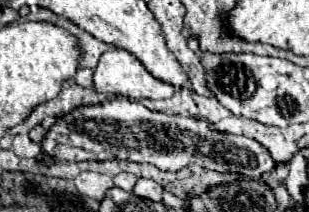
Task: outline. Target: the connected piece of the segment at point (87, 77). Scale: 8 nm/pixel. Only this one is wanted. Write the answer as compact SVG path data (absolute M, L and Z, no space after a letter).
M79 69L75 75L75 83L87 89L93 89L93 69Z

